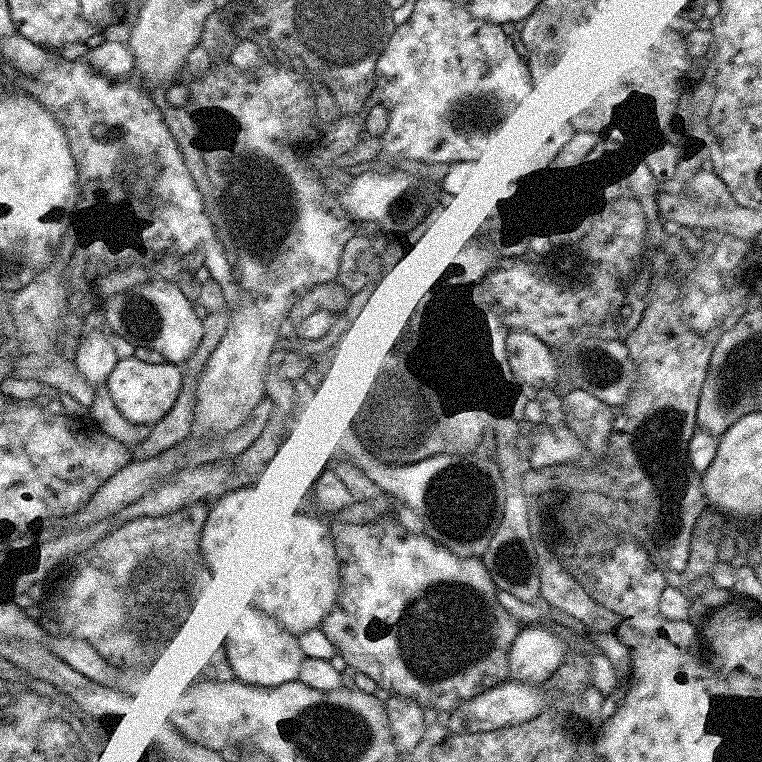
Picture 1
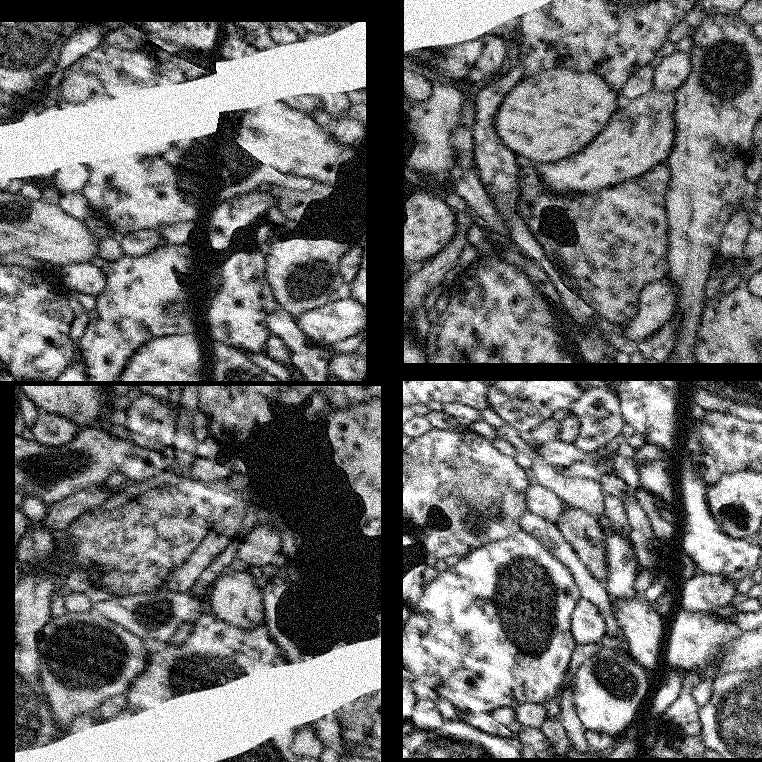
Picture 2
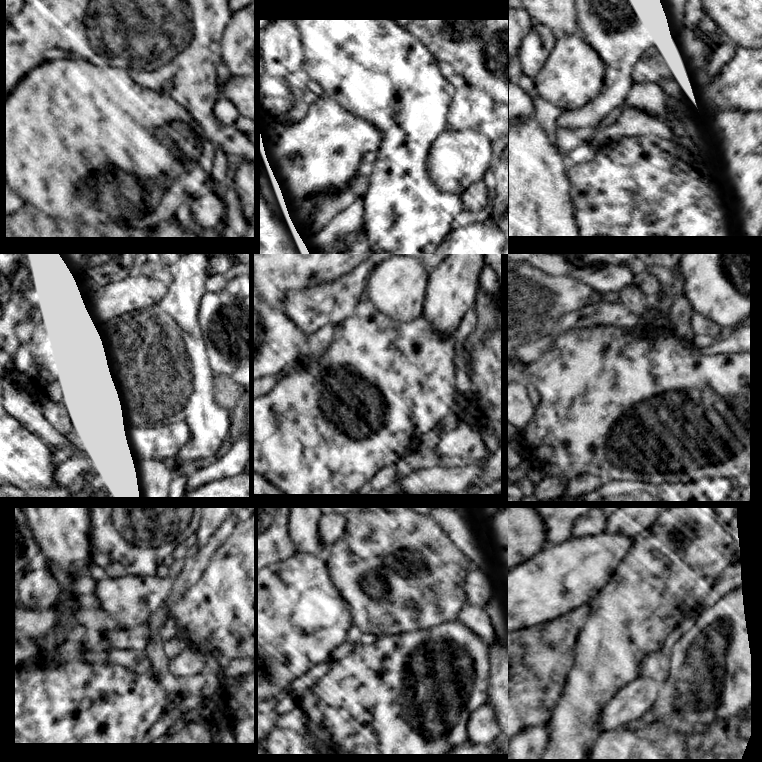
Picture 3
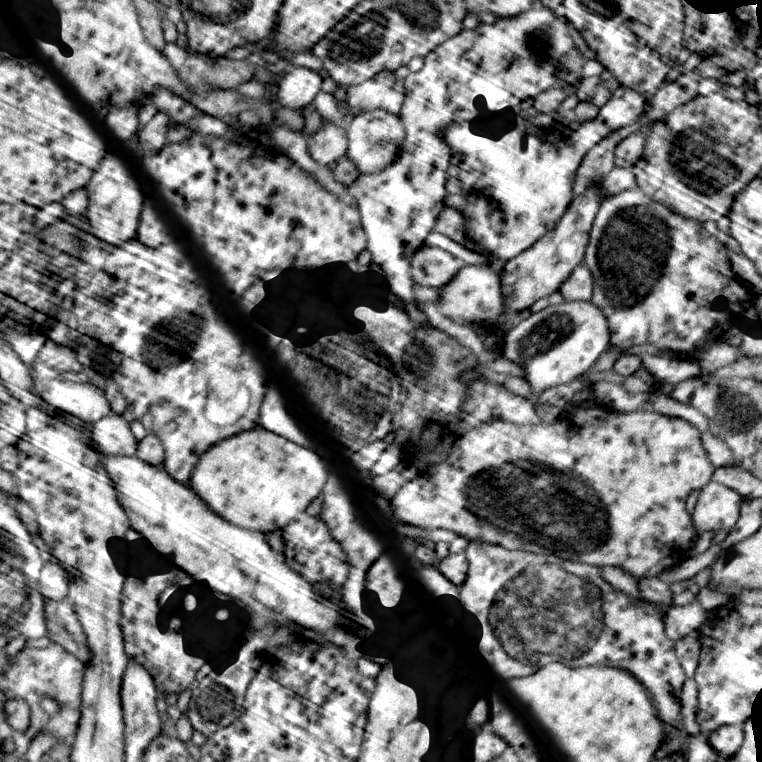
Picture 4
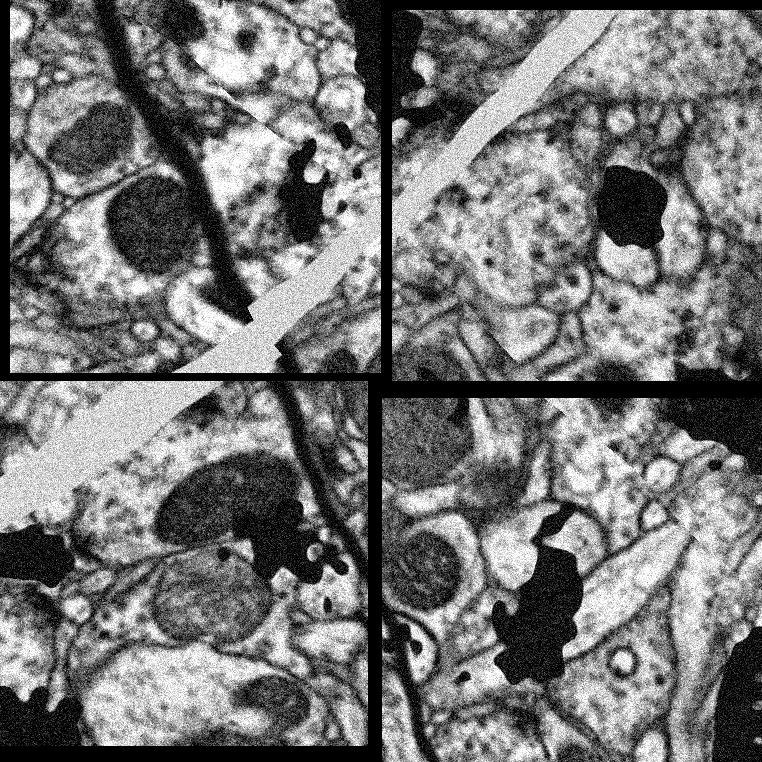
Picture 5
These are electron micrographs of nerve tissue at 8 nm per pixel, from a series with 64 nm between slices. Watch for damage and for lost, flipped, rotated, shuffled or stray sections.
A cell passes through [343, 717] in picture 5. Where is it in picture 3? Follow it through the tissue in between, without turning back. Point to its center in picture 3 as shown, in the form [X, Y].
[249, 182]

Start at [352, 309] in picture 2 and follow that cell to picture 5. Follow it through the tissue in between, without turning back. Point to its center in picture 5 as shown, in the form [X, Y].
[335, 641]

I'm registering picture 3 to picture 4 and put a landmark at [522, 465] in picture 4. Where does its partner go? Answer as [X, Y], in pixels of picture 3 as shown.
[712, 395]

